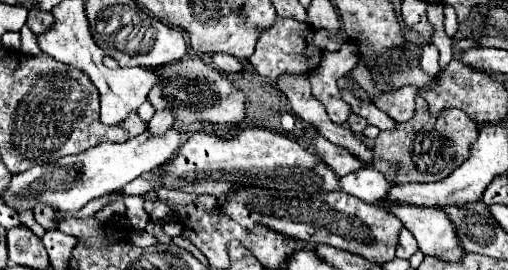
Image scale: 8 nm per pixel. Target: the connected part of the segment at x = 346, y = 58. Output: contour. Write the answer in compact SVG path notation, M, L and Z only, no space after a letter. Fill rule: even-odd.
M345 42L339 52L325 52L317 72L313 72L309 76L313 96L325 106L327 116L335 124L345 124L351 114L349 104L343 102L343 98L339 94L337 80L341 76L345 76L347 72L351 72L355 64L357 64L355 48Z

